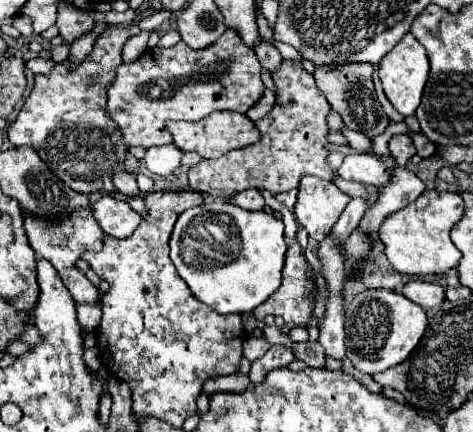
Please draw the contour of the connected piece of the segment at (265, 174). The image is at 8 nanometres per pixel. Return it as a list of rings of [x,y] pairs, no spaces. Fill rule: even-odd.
[[[284,59],[276,69],[276,105],[272,111],[256,121],[260,141],[244,149],[234,149],[220,159],[202,159],[188,171],[190,189],[208,195],[236,195],[244,189],[268,189],[280,193],[298,187],[304,175],[316,175],[320,179],[332,179],[334,173],[328,165],[328,125],[326,117],[330,105],[326,97],[316,89],[312,73],[300,63]]]

